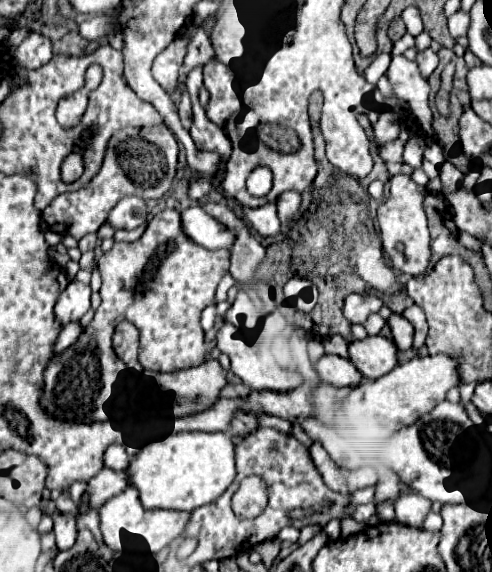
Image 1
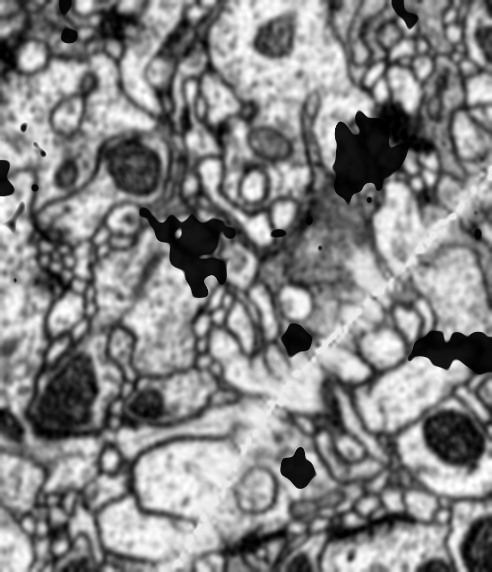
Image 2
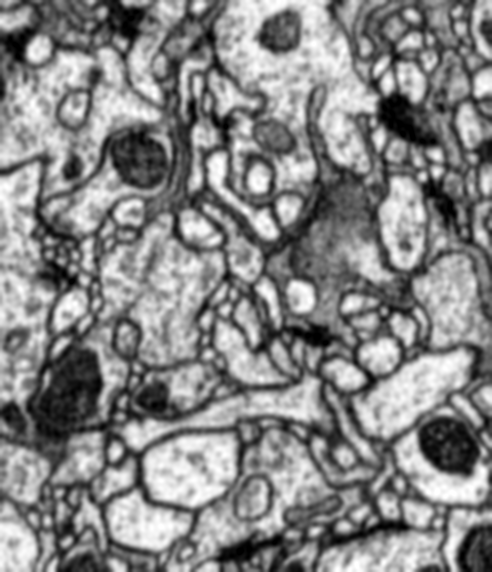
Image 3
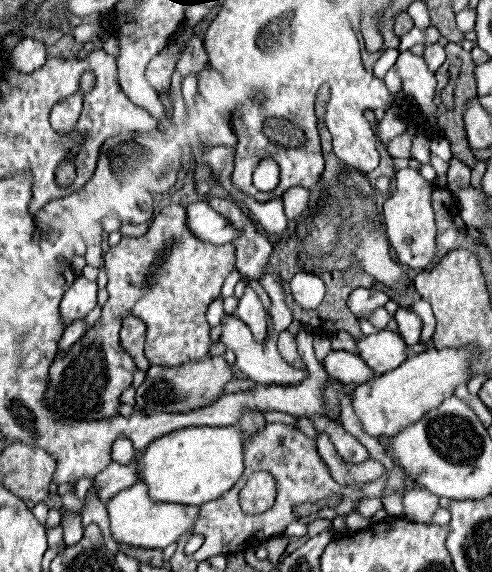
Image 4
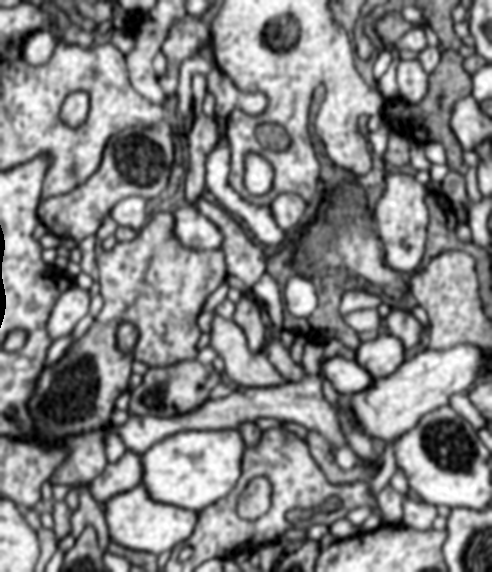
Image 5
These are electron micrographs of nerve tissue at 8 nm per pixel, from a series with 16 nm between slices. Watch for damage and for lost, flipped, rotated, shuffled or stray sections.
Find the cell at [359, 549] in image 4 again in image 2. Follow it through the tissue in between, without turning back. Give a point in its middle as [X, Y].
[406, 557]

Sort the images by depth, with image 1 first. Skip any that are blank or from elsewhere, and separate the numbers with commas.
1, 4, 2, 3, 5

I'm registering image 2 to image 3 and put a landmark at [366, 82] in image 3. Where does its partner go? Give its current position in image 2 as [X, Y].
[360, 89]

